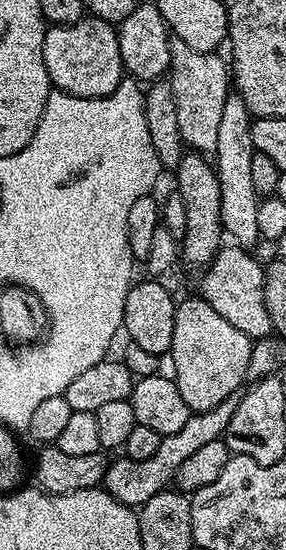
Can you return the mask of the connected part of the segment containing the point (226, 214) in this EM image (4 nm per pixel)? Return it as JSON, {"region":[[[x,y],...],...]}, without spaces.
{"region":[[[231,91],[228,99],[224,99],[224,112],[220,118],[216,151],[212,155],[214,172],[218,174],[220,183],[220,219],[225,236],[235,245],[253,250],[260,238],[256,227],[256,211],[260,200],[256,187],[252,184],[252,114],[244,103],[242,94]]]}

